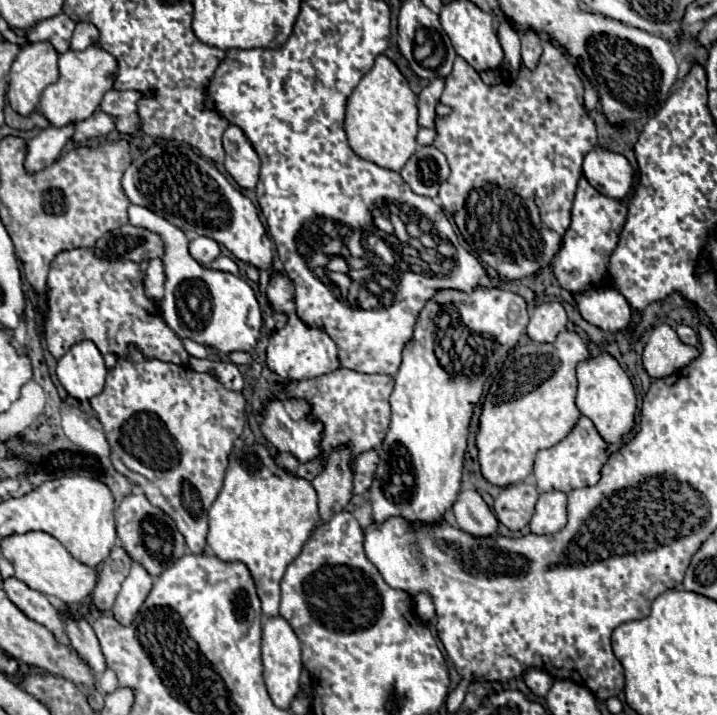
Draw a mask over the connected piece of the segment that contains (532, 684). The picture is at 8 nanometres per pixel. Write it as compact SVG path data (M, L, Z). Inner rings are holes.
M528 670L524 680L532 692L536 692L538 696L546 696L554 678L544 670Z

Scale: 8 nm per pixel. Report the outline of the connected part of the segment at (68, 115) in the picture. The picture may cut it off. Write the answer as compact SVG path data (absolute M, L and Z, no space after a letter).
M90 46L82 52L68 50L60 54L58 68L60 68L60 78L56 84L48 86L42 92L38 110L52 126L78 124L90 118L100 108L104 94L114 88L112 78L116 78L116 58L112 58L112 54L108 54L106 50L100 50L98 46Z

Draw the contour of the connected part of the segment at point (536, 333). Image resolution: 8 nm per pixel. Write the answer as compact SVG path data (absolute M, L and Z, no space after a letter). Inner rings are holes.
M548 302L548 304L540 304L534 314L530 316L530 324L528 324L528 336L534 342L546 344L546 342L554 342L556 336L566 328L566 310L562 308L562 304L558 302Z

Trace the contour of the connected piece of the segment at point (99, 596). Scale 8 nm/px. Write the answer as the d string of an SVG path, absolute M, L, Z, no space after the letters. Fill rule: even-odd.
M116 546L110 552L110 556L104 560L100 570L100 580L92 592L92 604L100 612L108 612L114 606L114 600L120 592L124 578L128 576L130 566L132 566L132 558L120 546Z

